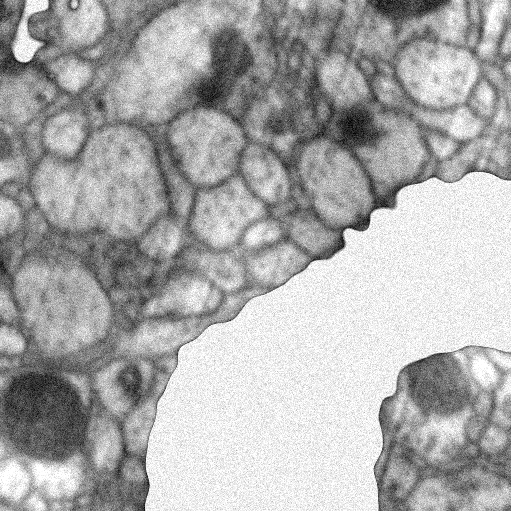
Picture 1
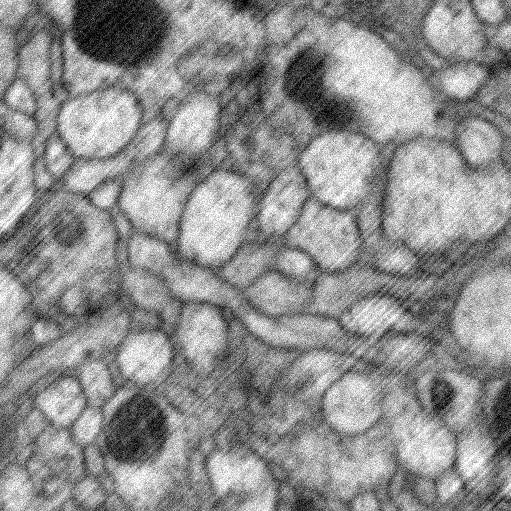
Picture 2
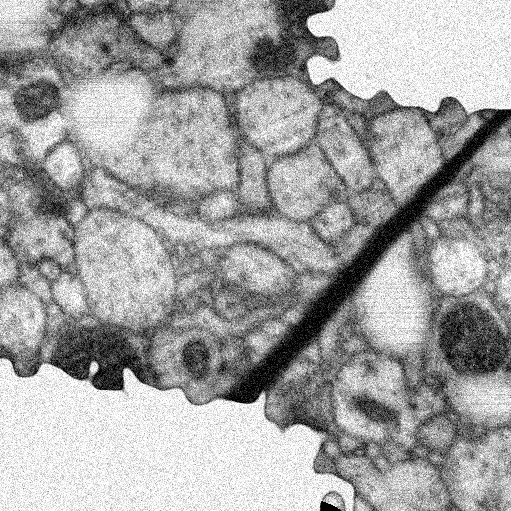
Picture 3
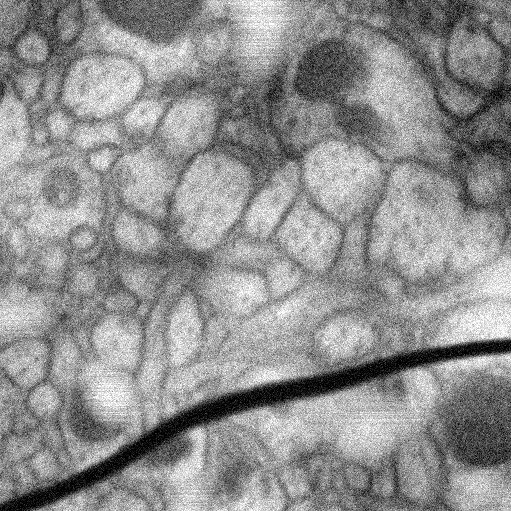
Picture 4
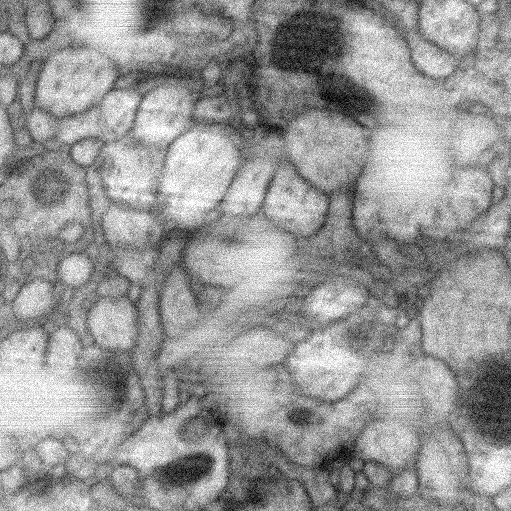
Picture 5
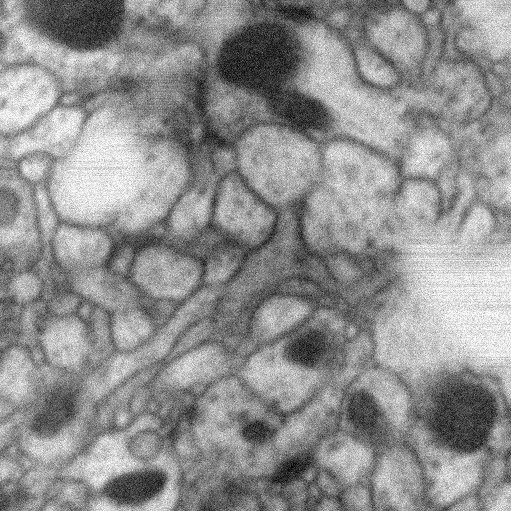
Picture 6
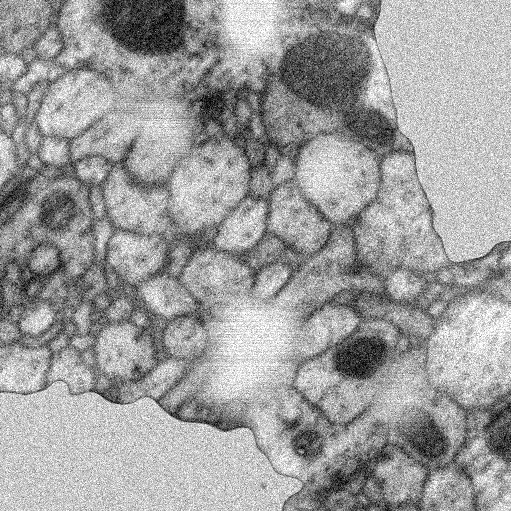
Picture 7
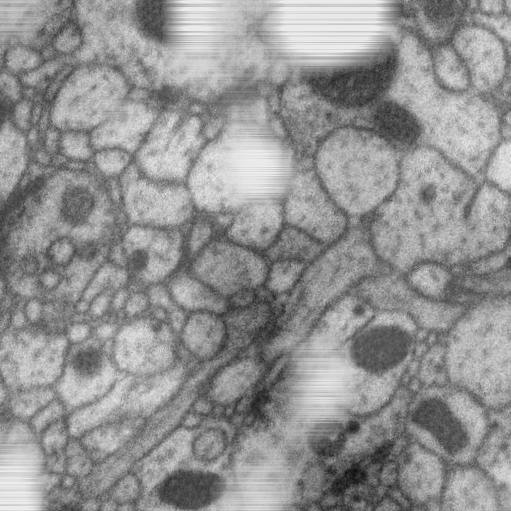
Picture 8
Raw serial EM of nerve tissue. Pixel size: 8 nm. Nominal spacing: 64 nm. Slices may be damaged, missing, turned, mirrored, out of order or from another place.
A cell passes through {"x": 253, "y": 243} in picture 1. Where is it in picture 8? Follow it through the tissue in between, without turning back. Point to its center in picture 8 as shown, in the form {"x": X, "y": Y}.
{"x": 284, "y": 274}

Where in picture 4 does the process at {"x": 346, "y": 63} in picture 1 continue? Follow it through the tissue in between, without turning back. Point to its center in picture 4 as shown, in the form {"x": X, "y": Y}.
{"x": 193, "y": 124}

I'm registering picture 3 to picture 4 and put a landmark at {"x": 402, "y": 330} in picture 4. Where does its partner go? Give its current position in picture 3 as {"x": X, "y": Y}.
{"x": 198, "y": 253}

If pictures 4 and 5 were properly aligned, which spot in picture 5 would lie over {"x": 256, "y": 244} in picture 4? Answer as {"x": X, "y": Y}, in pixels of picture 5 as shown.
{"x": 243, "y": 217}

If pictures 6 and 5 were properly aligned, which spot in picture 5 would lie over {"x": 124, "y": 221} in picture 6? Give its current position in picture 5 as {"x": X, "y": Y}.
{"x": 175, "y": 206}

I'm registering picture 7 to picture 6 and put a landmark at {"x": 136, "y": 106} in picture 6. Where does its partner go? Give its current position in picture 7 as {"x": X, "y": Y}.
{"x": 194, "y": 112}

